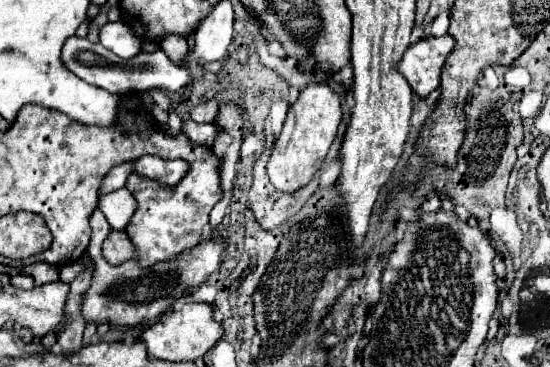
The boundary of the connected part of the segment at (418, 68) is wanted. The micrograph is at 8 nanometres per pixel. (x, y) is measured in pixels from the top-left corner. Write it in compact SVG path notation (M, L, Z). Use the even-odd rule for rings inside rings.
M448 34L422 38L412 44L398 62L398 70L420 98L426 98L440 84L440 70L452 48L454 38Z

